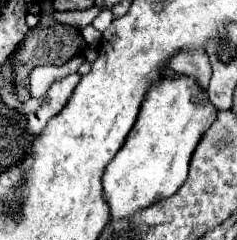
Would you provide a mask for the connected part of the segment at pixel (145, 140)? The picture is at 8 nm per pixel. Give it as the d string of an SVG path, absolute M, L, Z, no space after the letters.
M176 75L176 79L160 79L158 83L152 85L152 89L148 93L150 95L144 99L140 115L138 115L130 135L126 137L126 143L116 153L116 157L108 163L104 177L102 177L102 193L110 207L112 221L132 217L134 213L174 195L188 177L188 163L190 163L190 157L192 157L198 141L202 139L204 131L210 127L210 123L216 117L216 107L210 101L206 101L204 97L198 103L194 101L194 99L198 99L200 89L192 77Z

